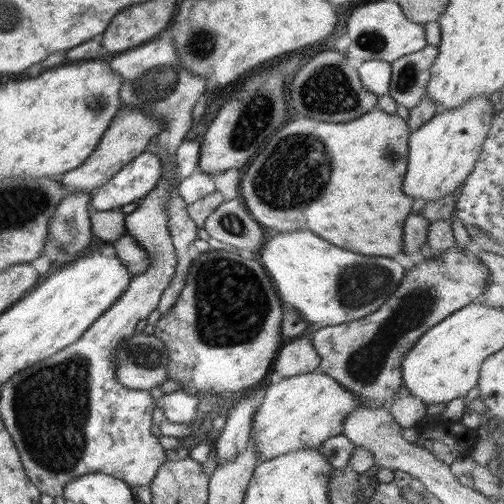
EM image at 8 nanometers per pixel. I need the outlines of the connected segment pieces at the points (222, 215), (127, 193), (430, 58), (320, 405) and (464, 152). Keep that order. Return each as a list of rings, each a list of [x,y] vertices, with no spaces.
[[[235,198],[229,201],[222,201],[222,204],[206,219],[203,228],[206,229],[208,235],[211,238],[235,246],[238,250],[244,248],[244,250],[250,250],[250,252],[256,252],[260,250],[260,246],[264,244],[264,228],[261,224],[258,224],[252,217],[245,203],[242,203],[242,198]]]
[[[149,150],[142,152],[142,154],[139,154],[132,162],[126,164],[116,173],[107,184],[99,186],[92,192],[91,210],[120,211],[124,205],[140,201],[160,182],[164,168],[165,166],[158,155]]]
[[[426,45],[418,52],[401,56],[391,63],[389,95],[398,105],[410,111],[427,94],[425,88],[431,79],[430,68],[438,53],[438,46]]]
[[[317,371],[284,377],[274,386],[267,384],[265,390],[262,403],[254,413],[250,431],[259,462],[294,450],[319,448],[327,438],[341,434],[345,416],[354,407],[363,406],[355,394],[340,387],[332,376]]]
[[[477,96],[456,109],[442,109],[436,115],[411,132],[408,142],[408,172],[404,176],[402,192],[418,200],[440,200],[457,191],[479,159],[479,154],[494,122],[494,99],[491,96]]]

